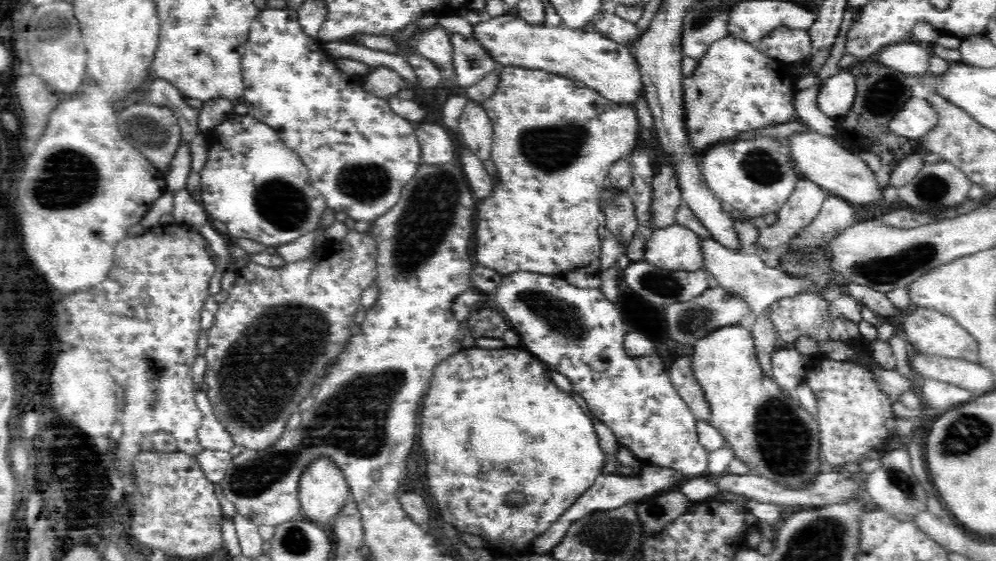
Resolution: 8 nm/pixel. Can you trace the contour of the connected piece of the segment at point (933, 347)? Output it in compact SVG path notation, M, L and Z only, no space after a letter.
M916 306L912 312L904 314L902 320L904 334L911 350L922 354L940 355L946 358L960 358L966 362L978 362L978 342L950 317L944 317L934 310Z

